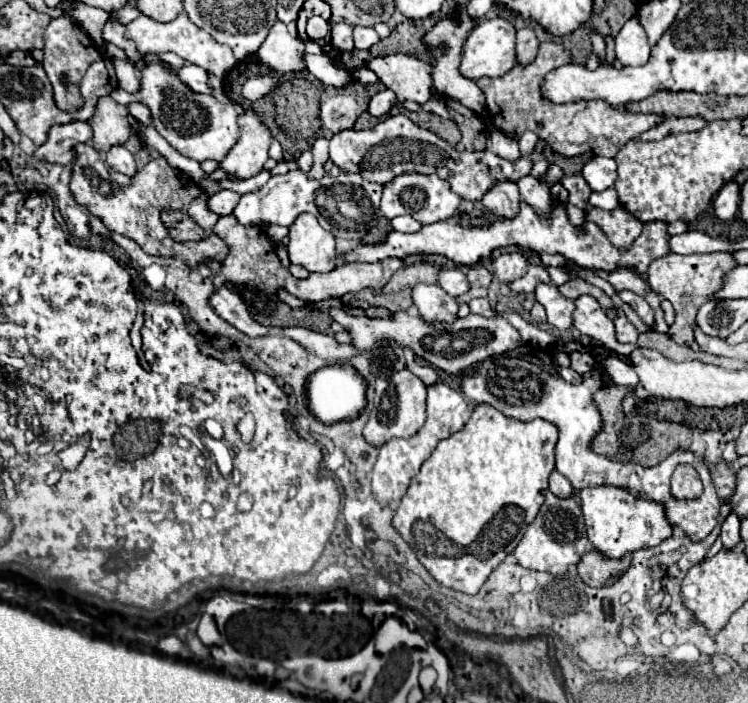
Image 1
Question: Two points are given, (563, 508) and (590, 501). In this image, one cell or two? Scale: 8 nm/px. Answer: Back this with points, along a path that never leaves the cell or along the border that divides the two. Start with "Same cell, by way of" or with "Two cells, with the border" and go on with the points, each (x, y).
Two cells, with the border (579, 504), (582, 507), (585, 527), (587, 530), (589, 541), (592, 543), (592, 549)

